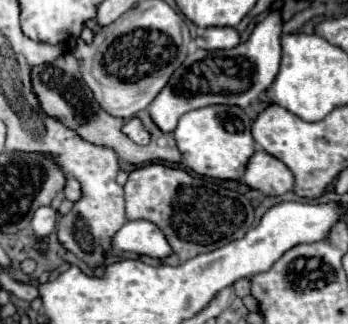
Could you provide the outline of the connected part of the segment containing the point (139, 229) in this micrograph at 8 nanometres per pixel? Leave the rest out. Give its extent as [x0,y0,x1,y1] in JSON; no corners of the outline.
[111,221,173,259]

